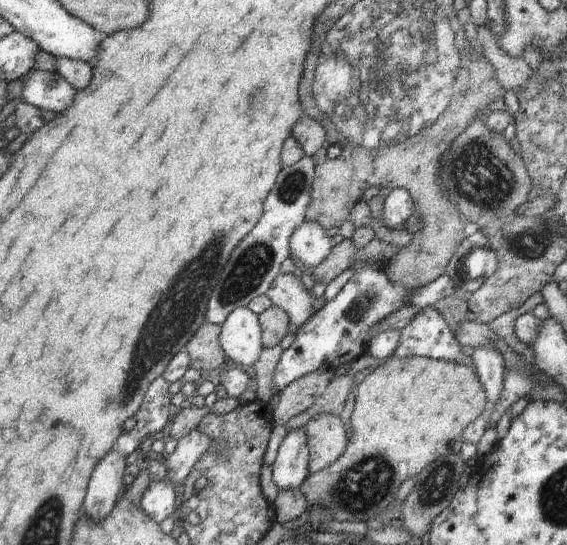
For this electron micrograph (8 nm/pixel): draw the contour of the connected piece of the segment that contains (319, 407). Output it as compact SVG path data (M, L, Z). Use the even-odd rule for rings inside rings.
M352 372L342 377L334 376L327 384L326 390L321 394L321 397L318 397L317 401L309 409L302 411L287 421L288 431L303 428L317 414L339 416L339 413L345 409L344 405L347 397L353 396L351 392L351 389L354 388L353 378L354 374Z

